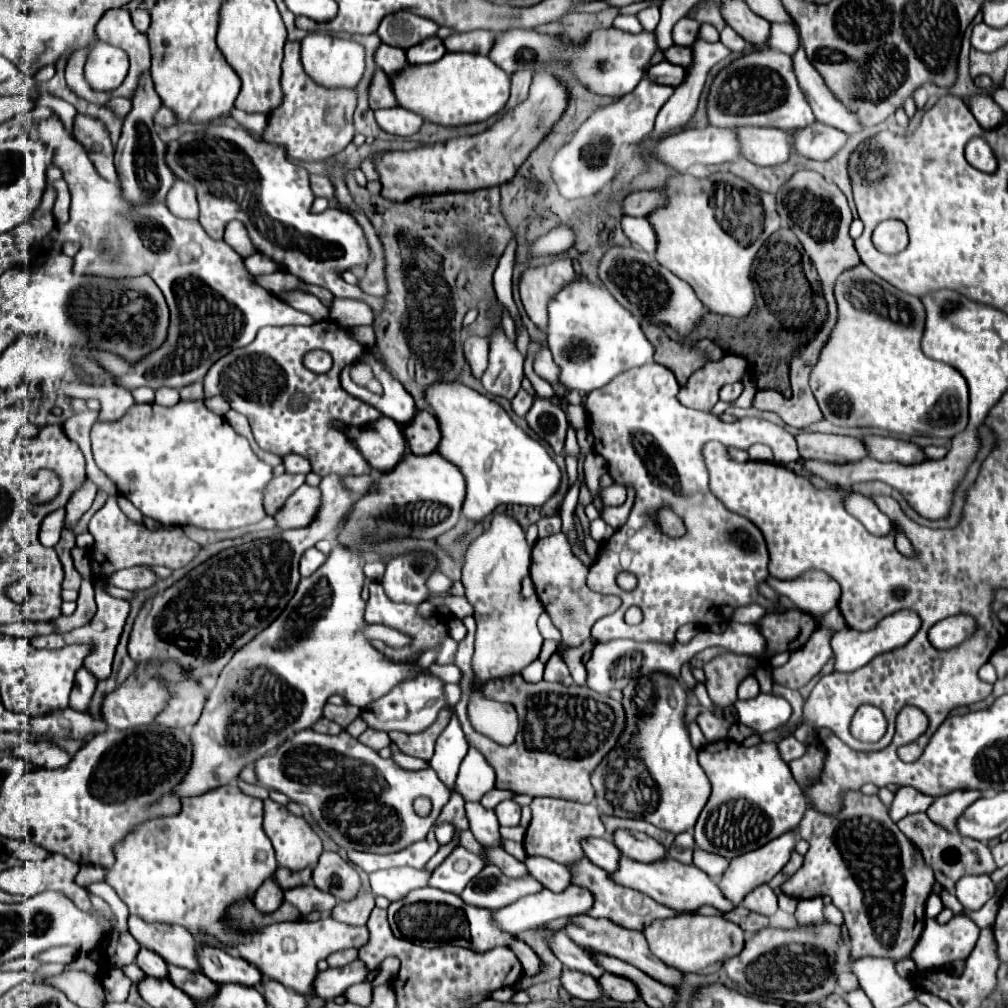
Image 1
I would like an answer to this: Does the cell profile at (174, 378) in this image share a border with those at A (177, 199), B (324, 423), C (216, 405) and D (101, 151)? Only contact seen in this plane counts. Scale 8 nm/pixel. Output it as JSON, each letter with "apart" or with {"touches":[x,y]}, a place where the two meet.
{"A":{"touches":[176,215]},"B":{"touches":[254,339]},"C":"apart","D":{"touches":[91,161]}}

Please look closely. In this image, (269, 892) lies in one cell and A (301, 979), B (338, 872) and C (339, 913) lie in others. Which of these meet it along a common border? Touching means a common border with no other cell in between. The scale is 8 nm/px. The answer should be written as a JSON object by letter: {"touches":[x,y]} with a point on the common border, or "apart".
{"A":{"touches":[260,886]},"B":"apart","C":"apart"}

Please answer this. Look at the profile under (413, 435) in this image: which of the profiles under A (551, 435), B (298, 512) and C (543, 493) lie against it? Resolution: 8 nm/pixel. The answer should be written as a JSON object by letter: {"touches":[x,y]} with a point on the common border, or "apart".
{"A":"apart","B":"apart","C":{"touches":[438,427]}}

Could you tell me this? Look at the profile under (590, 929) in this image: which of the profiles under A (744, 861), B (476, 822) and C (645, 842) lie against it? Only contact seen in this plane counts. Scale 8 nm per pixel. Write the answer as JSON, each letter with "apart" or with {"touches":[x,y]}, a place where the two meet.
{"A":"apart","B":"apart","C":"apart"}

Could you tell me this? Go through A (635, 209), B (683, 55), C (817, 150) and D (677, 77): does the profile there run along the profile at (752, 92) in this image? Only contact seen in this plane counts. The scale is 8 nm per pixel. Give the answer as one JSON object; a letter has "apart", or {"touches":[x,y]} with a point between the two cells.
{"A":"apart","B":"apart","C":{"touches":[802,127]},"D":"apart"}

